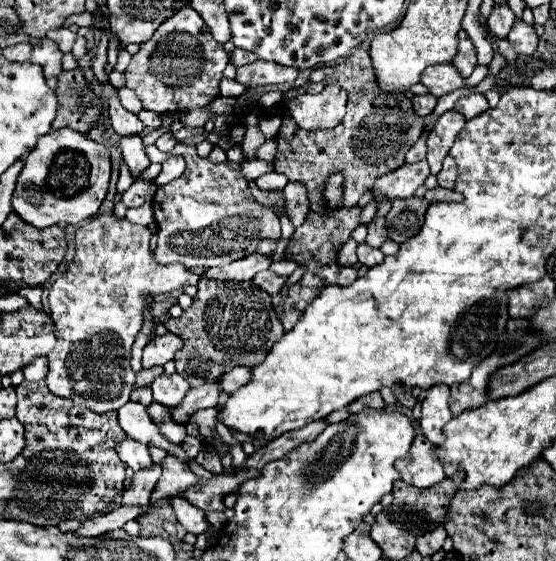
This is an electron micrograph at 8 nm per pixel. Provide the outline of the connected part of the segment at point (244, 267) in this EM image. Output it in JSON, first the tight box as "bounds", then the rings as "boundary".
{"bounds":[201,253,271,283],"boundary":[[[253,253],[249,257],[243,257],[239,261],[229,263],[227,267],[211,267],[205,269],[201,277],[215,279],[215,281],[235,281],[235,283],[245,283],[251,281],[259,271],[265,271],[271,265],[271,259],[259,253]]]}

